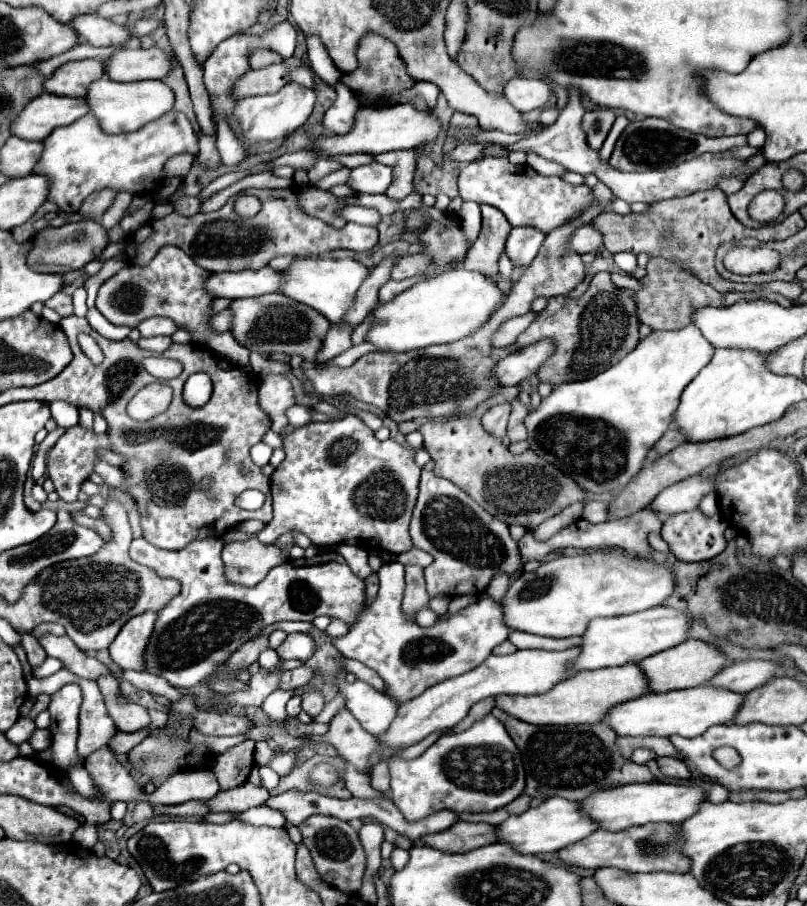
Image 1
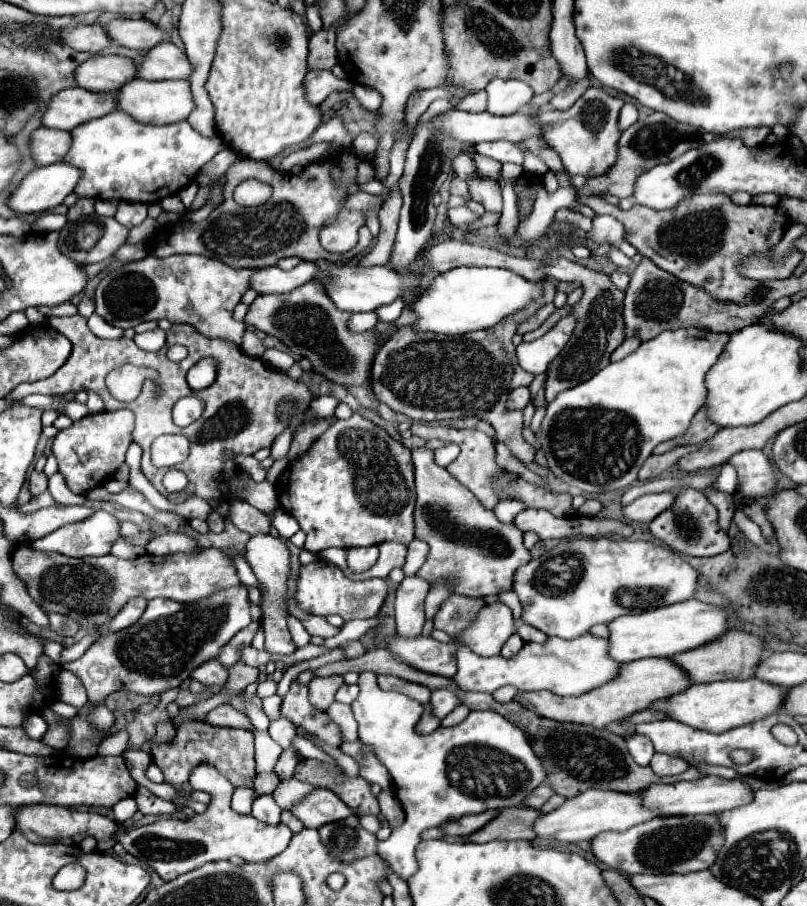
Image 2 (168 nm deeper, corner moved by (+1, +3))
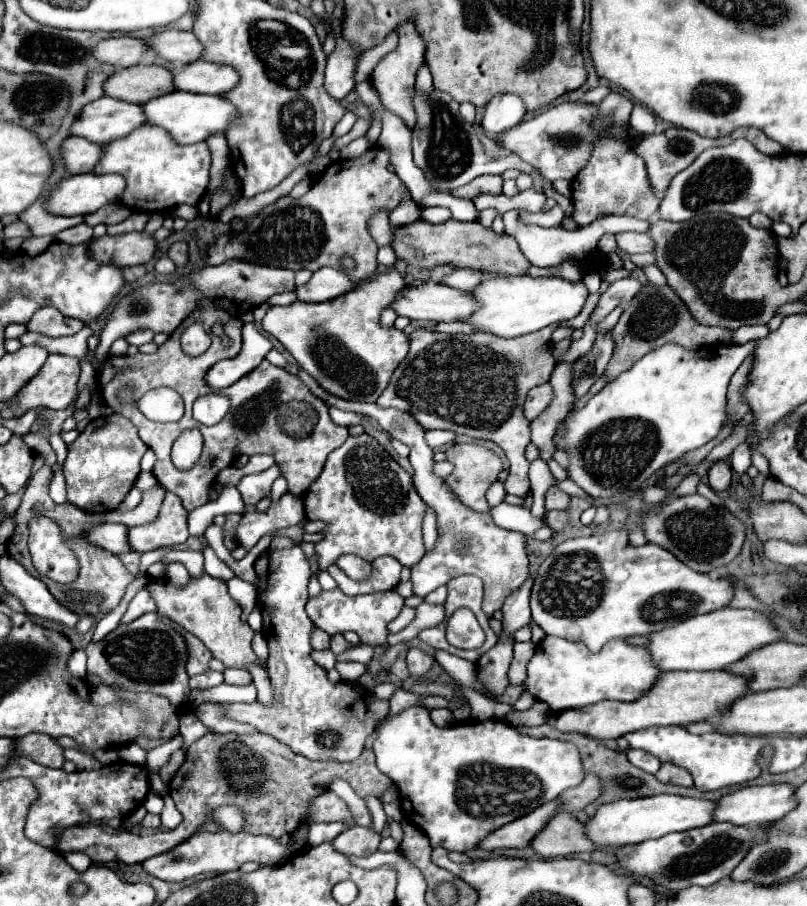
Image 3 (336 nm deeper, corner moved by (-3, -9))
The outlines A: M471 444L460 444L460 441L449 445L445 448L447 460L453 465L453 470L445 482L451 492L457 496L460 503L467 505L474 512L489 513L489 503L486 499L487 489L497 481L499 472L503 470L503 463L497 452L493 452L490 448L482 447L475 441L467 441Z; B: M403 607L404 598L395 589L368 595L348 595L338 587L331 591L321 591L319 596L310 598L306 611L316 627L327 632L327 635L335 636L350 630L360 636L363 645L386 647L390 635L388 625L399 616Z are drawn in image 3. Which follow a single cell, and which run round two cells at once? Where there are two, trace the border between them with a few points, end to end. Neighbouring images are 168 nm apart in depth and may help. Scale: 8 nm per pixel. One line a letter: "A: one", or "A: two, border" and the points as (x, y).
A: one
B: one

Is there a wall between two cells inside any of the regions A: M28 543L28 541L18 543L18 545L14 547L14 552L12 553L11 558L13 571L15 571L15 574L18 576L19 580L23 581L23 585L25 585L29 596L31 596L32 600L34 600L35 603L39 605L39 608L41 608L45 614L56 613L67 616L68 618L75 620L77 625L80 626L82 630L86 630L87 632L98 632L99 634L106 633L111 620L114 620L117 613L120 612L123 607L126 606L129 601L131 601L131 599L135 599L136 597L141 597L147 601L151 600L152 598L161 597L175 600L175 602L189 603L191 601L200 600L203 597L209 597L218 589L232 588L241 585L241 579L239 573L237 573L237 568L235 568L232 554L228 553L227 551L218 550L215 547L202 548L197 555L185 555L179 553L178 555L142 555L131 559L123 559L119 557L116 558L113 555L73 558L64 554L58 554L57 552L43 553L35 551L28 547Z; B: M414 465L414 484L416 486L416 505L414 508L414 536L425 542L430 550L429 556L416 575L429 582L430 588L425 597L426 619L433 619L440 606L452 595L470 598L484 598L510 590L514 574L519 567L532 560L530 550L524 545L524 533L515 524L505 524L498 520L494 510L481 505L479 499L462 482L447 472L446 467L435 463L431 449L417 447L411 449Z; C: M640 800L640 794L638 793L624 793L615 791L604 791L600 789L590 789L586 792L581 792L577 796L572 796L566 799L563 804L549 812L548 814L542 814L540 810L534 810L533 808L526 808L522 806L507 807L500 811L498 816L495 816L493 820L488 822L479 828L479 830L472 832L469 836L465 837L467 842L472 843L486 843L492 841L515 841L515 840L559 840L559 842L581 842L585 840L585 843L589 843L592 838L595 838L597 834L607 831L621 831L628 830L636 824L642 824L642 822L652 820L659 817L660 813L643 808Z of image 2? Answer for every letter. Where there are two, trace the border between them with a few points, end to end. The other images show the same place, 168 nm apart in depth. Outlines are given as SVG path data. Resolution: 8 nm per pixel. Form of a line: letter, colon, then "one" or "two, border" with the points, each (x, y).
A: one
B: one
C: two, border (542, 814), (531, 824), (532, 832), (536, 839)

